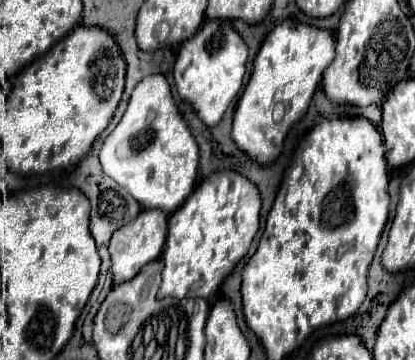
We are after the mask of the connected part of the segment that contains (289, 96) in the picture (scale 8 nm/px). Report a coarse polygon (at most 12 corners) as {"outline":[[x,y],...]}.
{"outline":[[296,20],[264,40],[232,124],[272,164],[306,114],[334,36]]}

